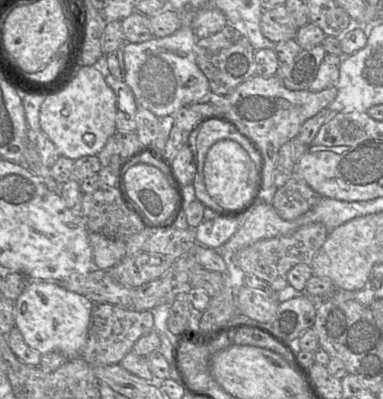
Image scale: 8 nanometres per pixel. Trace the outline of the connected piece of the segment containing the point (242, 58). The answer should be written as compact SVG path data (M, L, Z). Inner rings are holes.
M228 24L211 36L199 38L195 47L196 63L207 77L211 92L218 95L229 94L239 84L256 75L254 52L248 38Z

